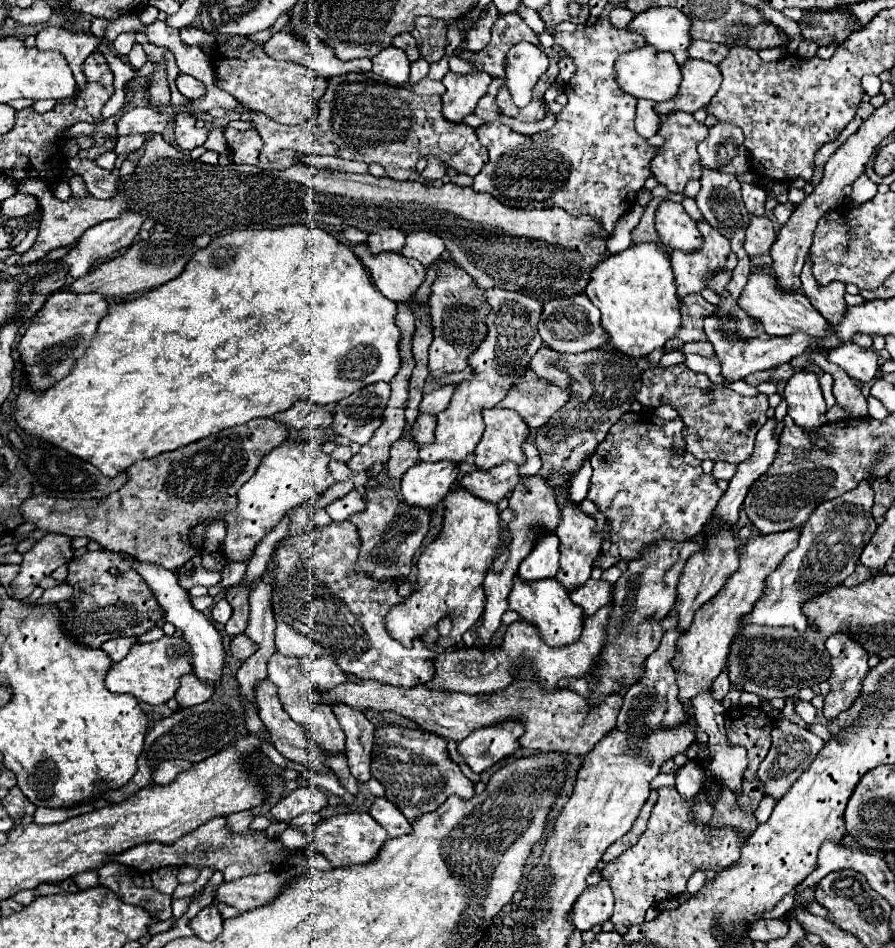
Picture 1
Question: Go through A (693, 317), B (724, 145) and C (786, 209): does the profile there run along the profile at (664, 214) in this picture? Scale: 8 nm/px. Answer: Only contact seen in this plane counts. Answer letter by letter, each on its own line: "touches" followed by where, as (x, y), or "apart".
A: apart
B: apart
C: apart

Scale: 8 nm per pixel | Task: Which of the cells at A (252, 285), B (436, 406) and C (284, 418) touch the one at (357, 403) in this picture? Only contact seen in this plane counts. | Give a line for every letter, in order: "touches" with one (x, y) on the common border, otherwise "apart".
A: touches (359, 389)
B: apart
C: touches (332, 416)

